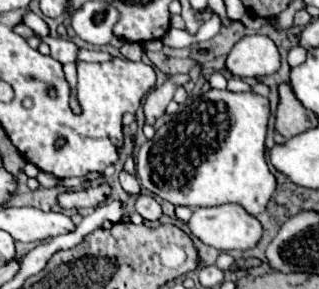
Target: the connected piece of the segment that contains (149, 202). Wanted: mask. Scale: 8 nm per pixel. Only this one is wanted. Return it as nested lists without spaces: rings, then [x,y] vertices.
[[[149,195],[137,197],[135,209],[137,209],[137,213],[139,213],[143,219],[147,219],[147,221],[159,221],[161,215],[163,215],[161,205],[159,205],[153,197],[149,197]]]

